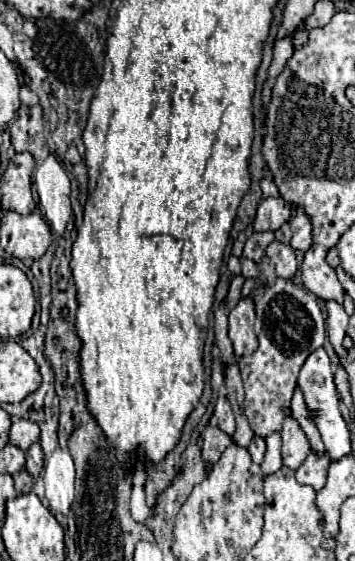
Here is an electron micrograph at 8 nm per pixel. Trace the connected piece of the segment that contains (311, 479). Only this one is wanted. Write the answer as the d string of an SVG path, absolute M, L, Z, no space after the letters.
M312 452L312 454L304 460L304 464L296 470L296 480L298 480L300 484L312 486L312 488L318 492L318 490L324 486L324 482L326 482L328 466L330 466L328 454L316 456L316 454Z

